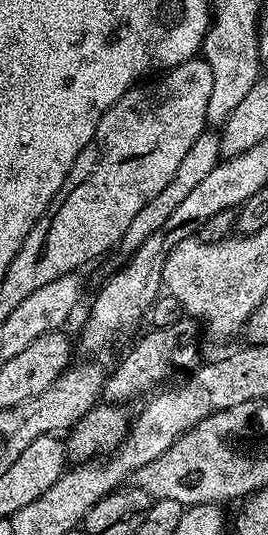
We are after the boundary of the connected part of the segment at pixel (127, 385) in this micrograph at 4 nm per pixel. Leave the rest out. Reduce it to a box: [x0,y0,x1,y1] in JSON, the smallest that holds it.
[103,319,196,403]

